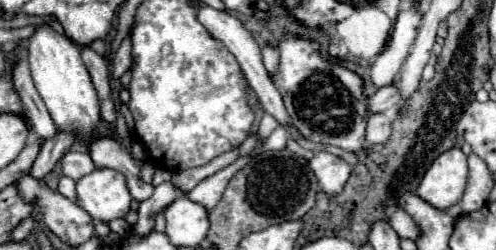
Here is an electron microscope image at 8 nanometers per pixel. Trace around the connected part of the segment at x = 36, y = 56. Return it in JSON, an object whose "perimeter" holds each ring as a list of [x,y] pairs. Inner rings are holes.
{"perimeter":[[[49,24],[37,26],[35,32],[27,38],[27,42],[29,42],[31,76],[53,122],[61,130],[77,132],[77,136],[81,136],[83,140],[91,138],[97,130],[97,124],[101,122],[99,98],[91,82],[91,76],[81,60],[79,48],[65,34],[55,32]]]}

